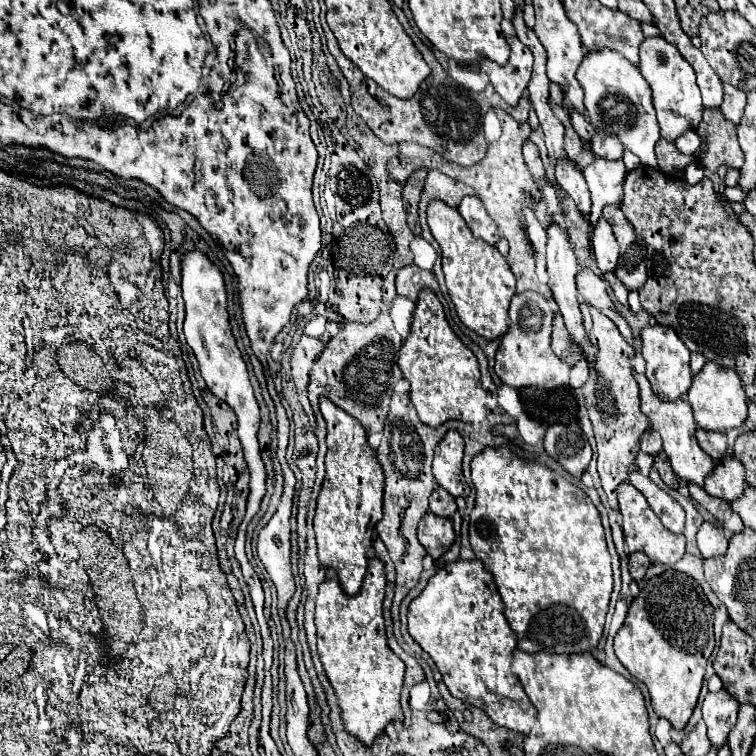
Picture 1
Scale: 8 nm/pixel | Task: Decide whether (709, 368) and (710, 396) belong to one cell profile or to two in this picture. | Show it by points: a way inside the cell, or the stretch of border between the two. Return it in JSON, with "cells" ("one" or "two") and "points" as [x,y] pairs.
{"cells":"one","points":[[712,382]]}

